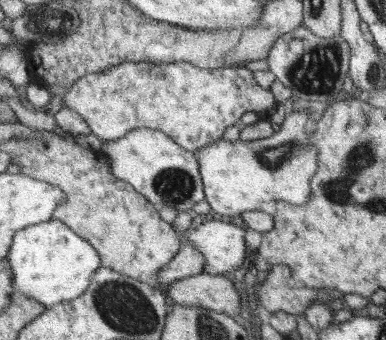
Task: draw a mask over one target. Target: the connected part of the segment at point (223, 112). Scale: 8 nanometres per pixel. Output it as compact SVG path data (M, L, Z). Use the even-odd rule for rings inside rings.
M188 61L185 63L186 88L184 88L184 62L180 63L180 68L176 66L176 63L121 62L102 72L85 74L68 87L63 108L68 107L78 112L99 139L118 140L134 129L150 128L165 132L182 145L182 148L189 149L196 154L197 150L222 138L228 126L240 125L240 118L246 112L256 112L264 116L276 104L274 96L270 94L270 89L262 90L256 84L252 71L246 70L245 66L207 69Z

